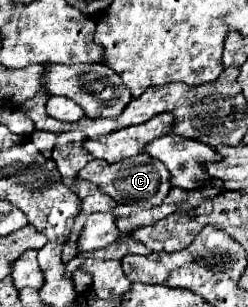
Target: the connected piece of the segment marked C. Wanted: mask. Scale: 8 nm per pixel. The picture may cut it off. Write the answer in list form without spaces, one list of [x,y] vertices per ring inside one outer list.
[[[145,153],[137,155],[133,159],[127,159],[125,163],[115,163],[115,165],[109,165],[101,159],[99,161],[93,159],[83,167],[79,177],[97,185],[103,193],[107,193],[117,203],[137,203],[137,205],[143,205],[143,207],[159,205],[171,189],[167,167],[161,161],[157,161],[157,159],[153,159]]]

